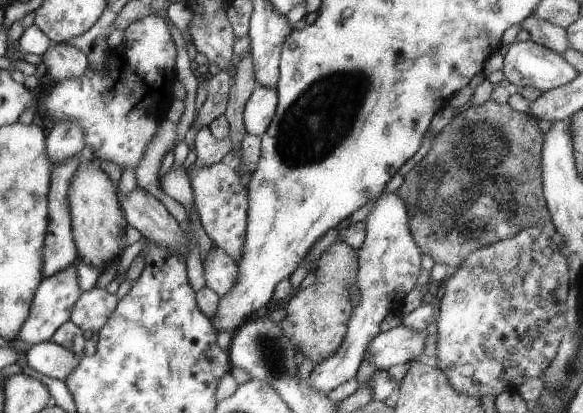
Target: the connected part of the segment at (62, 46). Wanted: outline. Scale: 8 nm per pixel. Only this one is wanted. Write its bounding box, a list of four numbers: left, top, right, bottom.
[41,43,89,80]

